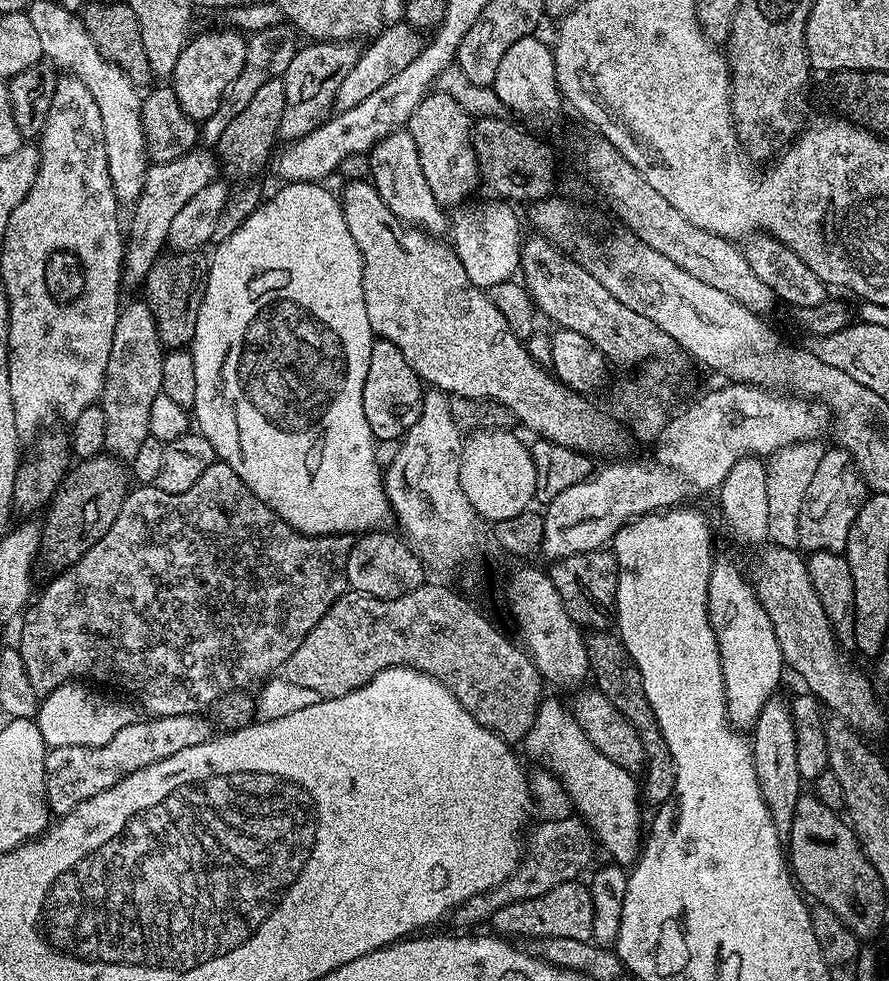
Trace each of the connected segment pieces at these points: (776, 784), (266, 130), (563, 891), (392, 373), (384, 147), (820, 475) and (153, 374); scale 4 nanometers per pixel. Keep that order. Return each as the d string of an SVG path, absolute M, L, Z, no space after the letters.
M780 694L769 697L762 706L755 724L750 729L750 743L754 770L758 774L758 782L762 790L762 798L772 815L772 821L777 831L786 834L794 818L794 806L802 795L802 781L798 770L798 742L794 730L792 706Z
M272 79L255 91L246 110L238 114L222 134L218 145L218 160L223 171L225 168L232 176L252 176L267 162L268 155L270 160L278 144L277 132L285 105L285 89L281 79Z
M579 879L564 880L558 886L554 886L554 890L538 898L526 898L502 906L492 913L490 924L493 924L497 928L493 929L504 938L540 936L539 938L572 938L588 942L592 940L594 930L594 902L590 898L587 883Z
M383 338L373 339L370 366L366 370L366 382L362 390L362 406L373 437L377 441L399 441L418 420L424 393L419 374L412 369L410 362L406 362L402 350Z
M407 130L393 132L379 144L375 144L367 157L370 183L375 186L382 202L386 202L386 206L397 218L428 234L440 234L436 232L444 232L449 227L449 217L434 198L434 190L430 190L426 174L422 174L418 146L414 146L414 138Z
M829 447L822 454L822 462L818 462L818 470L814 470L814 479L810 481L804 505L800 507L796 535L799 547L808 548L809 553L843 553L848 546L850 526L854 526L854 518L858 518L858 510L869 495L870 489L857 470L852 455L842 447Z
M125 303L120 310L118 326L114 326L114 342L110 346L110 362L104 375L104 393L99 403L106 414L107 447L121 458L138 454L138 446L146 442L150 406L162 395L162 362L165 347L158 338L158 326L147 303Z

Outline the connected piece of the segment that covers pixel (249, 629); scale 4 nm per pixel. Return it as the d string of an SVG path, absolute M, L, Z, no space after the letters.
M214 462L182 494L170 494L155 486L136 486L129 491L122 502L122 510L118 510L118 518L114 518L114 526L106 530L100 540L95 540L88 547L80 561L70 568L63 569L60 576L35 601L34 607L27 613L28 621L20 632L20 657L26 666L26 674L36 687L37 693L47 694L58 686L69 682L96 682L117 684L129 692L129 697L140 699L139 707L145 708L145 713L157 716L177 716L178 714L200 714L204 707L215 705L221 698L248 690L248 687L259 685L269 679L275 670L283 669L284 663L298 650L302 638L314 630L314 626L324 617L326 610L334 606L338 597L345 595L348 588L348 575L344 567L348 561L348 552L353 546L351 535L342 536L305 536L303 532L292 528L276 513L273 508L266 506L255 494L230 470L223 462Z

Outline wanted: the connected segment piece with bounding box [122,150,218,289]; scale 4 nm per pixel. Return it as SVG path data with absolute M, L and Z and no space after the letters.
M193 150L182 158L174 158L174 162L152 164L146 174L146 182L142 186L142 194L136 199L132 212L132 226L126 232L126 249L124 252L124 271L122 280L125 285L139 289L148 279L150 270L165 251L170 222L178 215L178 210L202 190L202 186L213 183L217 179L218 160L211 151Z

